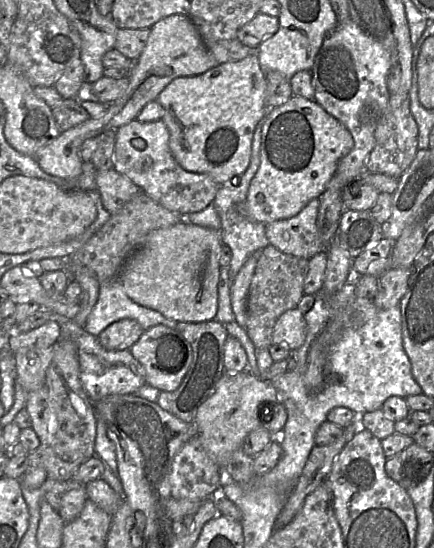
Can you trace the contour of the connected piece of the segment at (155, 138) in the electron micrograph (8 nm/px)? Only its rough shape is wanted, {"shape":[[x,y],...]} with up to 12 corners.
{"shape":[[162,119],[116,129],[113,168],[183,217],[220,187],[187,171]]}

